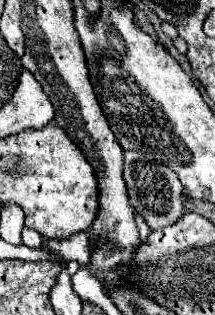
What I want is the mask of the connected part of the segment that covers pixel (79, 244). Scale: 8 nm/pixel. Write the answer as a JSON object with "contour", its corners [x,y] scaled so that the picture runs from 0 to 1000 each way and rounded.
{"contour":[[[363,737],[307,762],[205,762],[205,787],[233,787],[307,825],[353,825],[372,844],[400,844],[419,825],[419,762],[400,737]]]}

